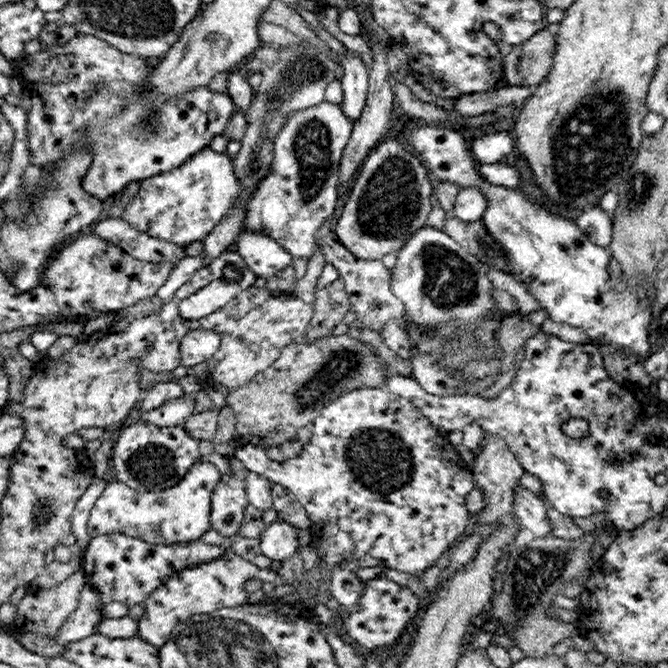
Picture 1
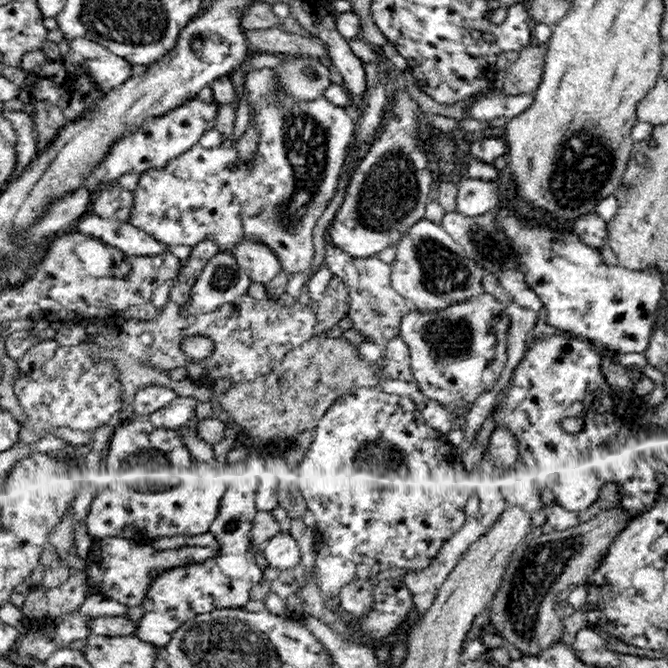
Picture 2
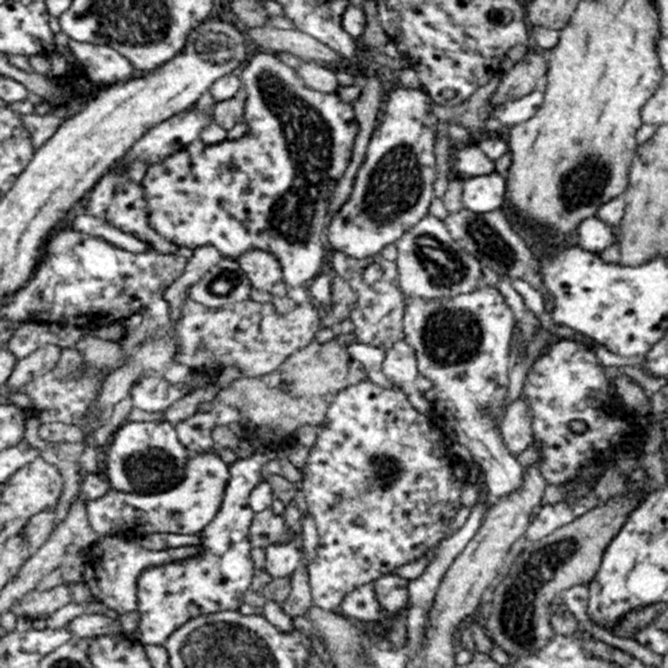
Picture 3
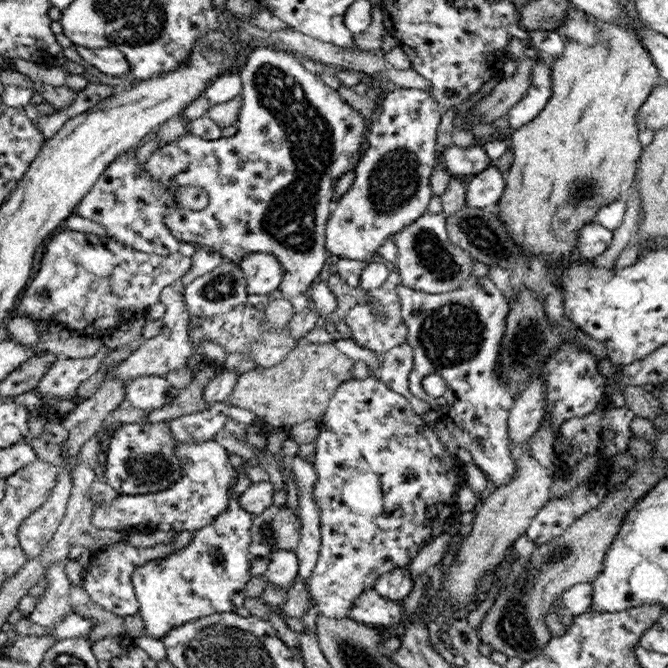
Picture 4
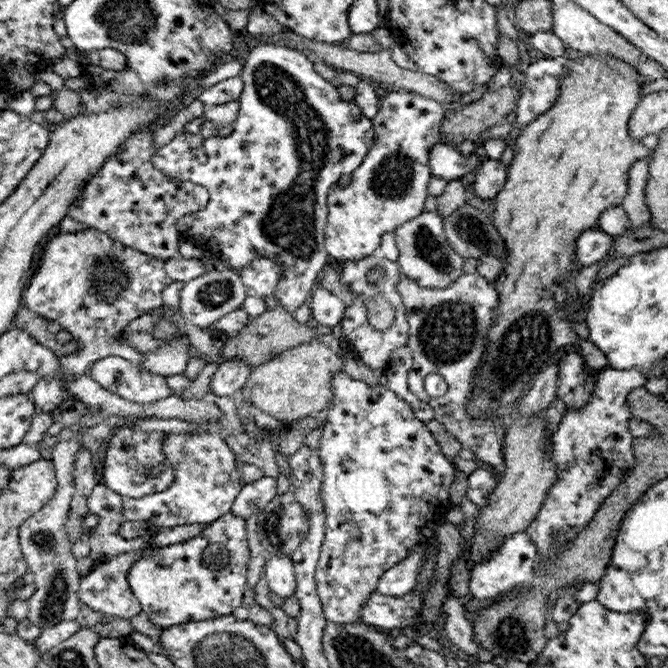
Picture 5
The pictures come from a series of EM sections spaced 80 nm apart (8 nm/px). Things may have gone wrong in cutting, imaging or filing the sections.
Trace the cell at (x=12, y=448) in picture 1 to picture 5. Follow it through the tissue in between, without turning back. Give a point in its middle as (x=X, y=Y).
(x=8, y=420)

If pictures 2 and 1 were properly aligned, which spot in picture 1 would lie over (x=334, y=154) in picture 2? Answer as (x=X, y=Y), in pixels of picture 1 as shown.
(x=339, y=154)

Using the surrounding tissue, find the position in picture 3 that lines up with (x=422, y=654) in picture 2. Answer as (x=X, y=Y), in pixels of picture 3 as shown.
(x=418, y=654)

